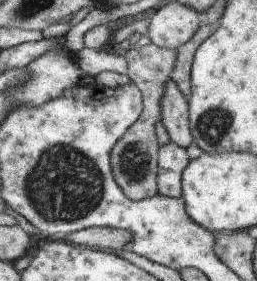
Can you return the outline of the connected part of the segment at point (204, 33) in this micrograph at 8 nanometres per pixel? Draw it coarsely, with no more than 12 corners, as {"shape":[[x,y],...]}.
{"shape":[[202,25],[178,49],[171,79],[191,96],[191,70],[195,54],[212,36],[216,26]]}

